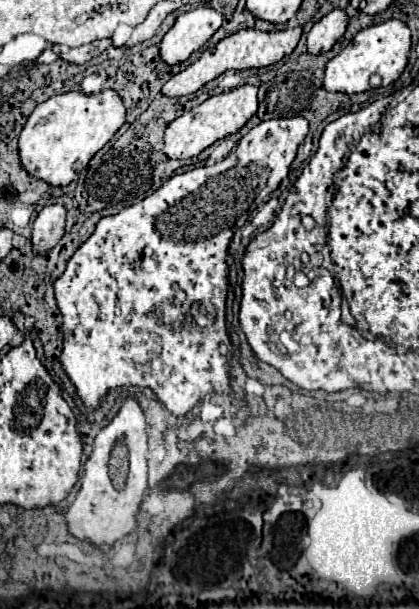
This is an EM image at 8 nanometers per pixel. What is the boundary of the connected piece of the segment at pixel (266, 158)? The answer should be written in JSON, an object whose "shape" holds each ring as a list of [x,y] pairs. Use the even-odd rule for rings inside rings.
{"shape":[[[296,116],[296,118],[276,118],[276,120],[264,120],[264,122],[260,122],[260,124],[258,124],[258,126],[254,126],[254,128],[252,128],[252,130],[250,130],[250,132],[248,132],[248,134],[246,134],[246,136],[244,136],[244,138],[242,138],[242,140],[240,140],[240,142],[238,142],[238,146],[236,146],[236,150],[232,150],[232,152],[230,152],[230,154],[228,154],[228,156],[226,156],[226,158],[224,158],[224,160],[220,160],[220,162],[216,162],[216,164],[212,164],[212,166],[202,166],[202,168],[194,168],[194,170],[188,170],[188,172],[184,172],[184,174],[176,174],[176,176],[172,176],[172,178],[170,178],[170,180],[168,180],[168,182],[166,182],[166,184],[164,184],[164,186],[160,186],[160,188],[158,188],[158,190],[156,190],[156,192],[154,192],[154,194],[152,194],[152,196],[148,196],[148,198],[144,198],[144,200],[142,200],[142,202],[138,202],[138,204],[132,204],[132,206],[128,206],[128,208],[124,208],[124,210],[122,210],[122,212],[118,212],[118,214],[114,214],[114,216],[106,216],[106,218],[102,218],[102,220],[100,220],[100,222],[98,222],[98,224],[96,224],[96,230],[94,230],[94,234],[92,234],[92,236],[90,236],[90,238],[88,238],[88,240],[86,240],[86,242],[84,242],[84,244],[82,244],[82,246],[80,246],[80,248],[78,248],[78,250],[76,250],[76,252],[74,252],[74,256],[72,256],[72,258],[70,258],[70,260],[68,260],[68,264],[66,264],[66,270],[64,270],[64,274],[62,274],[62,276],[60,276],[60,278],[58,278],[58,280],[56,280],[56,282],[54,282],[54,296],[56,296],[56,304],[58,304],[58,308],[60,308],[60,314],[62,314],[62,354],[60,354],[60,364],[62,364],[62,370],[64,370],[64,372],[66,372],[66,376],[68,376],[68,378],[70,378],[70,382],[72,382],[72,384],[74,384],[74,388],[76,388],[76,394],[78,394],[78,396],[80,396],[80,398],[82,398],[82,402],[84,402],[84,406],[86,406],[86,408],[90,408],[90,410],[96,410],[96,408],[98,408],[98,404],[100,404],[100,400],[102,400],[102,398],[104,398],[104,396],[106,396],[106,394],[108,394],[108,392],[112,392],[112,390],[116,390],[116,388],[120,388],[120,386],[144,386],[144,388],[150,388],[150,390],[152,390],[152,392],[154,392],[154,394],[156,394],[156,398],[158,398],[158,400],[160,400],[160,402],[162,402],[162,404],[164,404],[164,406],[166,406],[166,408],[168,408],[168,410],[170,410],[170,412],[172,412],[172,414],[174,414],[174,416],[178,416],[178,418],[182,418],[182,416],[186,416],[186,414],[188,414],[188,412],[190,412],[190,410],[192,410],[192,408],[194,408],[194,406],[196,406],[196,404],[198,404],[198,402],[200,402],[200,400],[202,400],[202,398],[204,398],[204,396],[206,396],[206,394],[210,394],[210,392],[218,392],[218,394],[232,394],[232,386],[230,386],[230,374],[228,374],[228,362],[230,362],[230,360],[232,360],[232,344],[230,344],[230,338],[228,338],[228,336],[226,336],[226,326],[222,326],[222,314],[226,314],[226,297],[227,297],[227,293],[228,293],[228,286],[229,286],[229,283],[228,283],[228,264],[226,264],[226,258],[228,258],[228,246],[230,246],[230,240],[232,240],[232,236],[234,236],[234,232],[236,232],[236,230],[238,230],[238,228],[240,228],[240,226],[244,226],[244,224],[246,224],[246,220],[248,220],[248,218],[250,218],[250,216],[252,216],[252,214],[254,214],[254,212],[256,212],[256,208],[258,208],[258,206],[260,206],[260,204],[262,204],[262,202],[266,202],[266,198],[268,198],[268,196],[270,196],[270,194],[272,194],[272,192],[274,192],[274,190],[276,190],[276,188],[278,188],[278,184],[280,184],[280,182],[282,182],[282,180],[284,180],[284,178],[286,178],[286,176],[288,176],[288,170],[290,170],[290,164],[292,164],[292,160],[294,160],[294,158],[296,158],[296,150],[298,150],[298,146],[300,146],[300,142],[302,142],[302,140],[304,140],[304,138],[306,138],[306,134],[308,134],[308,122],[306,122],[306,120],[304,120],[304,118],[302,118],[302,116]],[[196,300],[198,300],[198,302],[210,302],[210,308],[208,308],[208,306],[204,306],[204,304],[202,304],[202,310],[200,310],[200,312],[202,312],[202,314],[196,314],[196,316],[194,316],[194,318],[190,318],[190,316],[192,316],[192,314],[186,314],[186,310],[188,310],[188,308],[190,308],[190,306],[192,306],[192,302],[196,302]],[[186,318],[188,318],[188,322],[190,322],[190,326],[192,326],[192,330],[186,330]]]}

